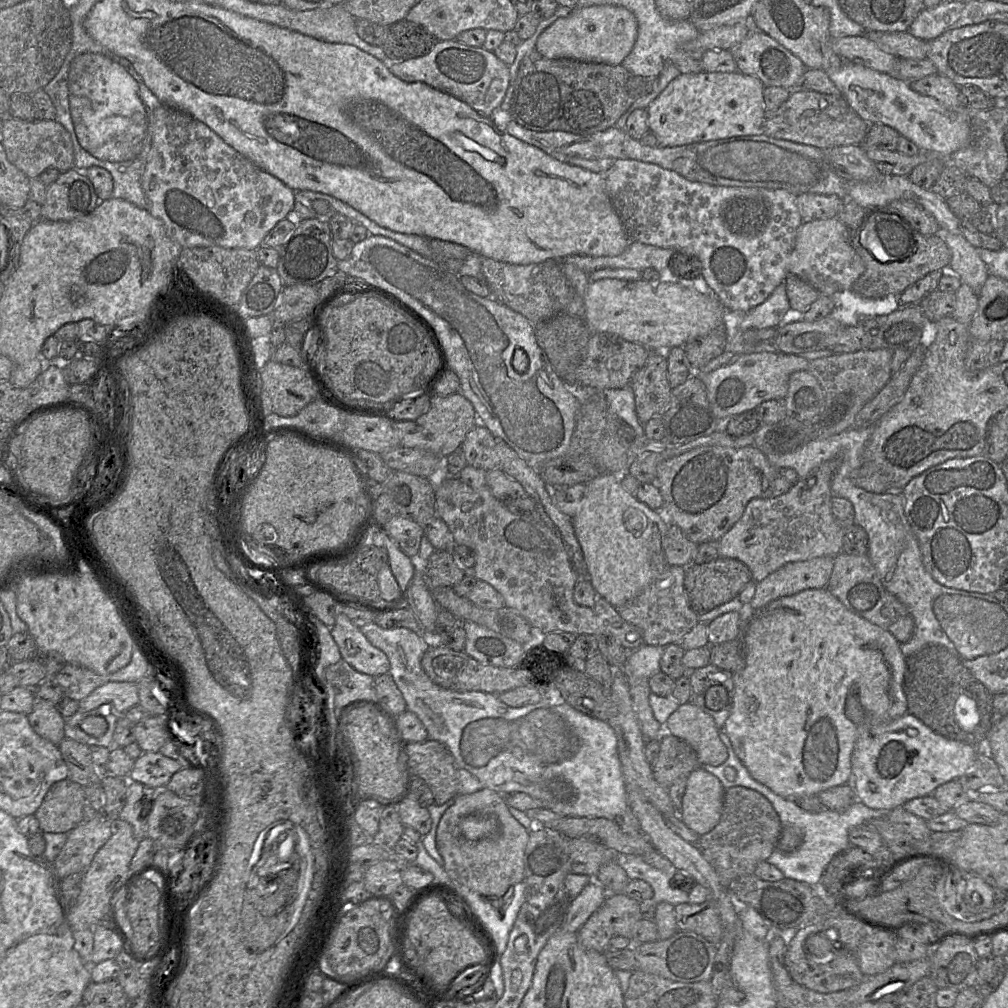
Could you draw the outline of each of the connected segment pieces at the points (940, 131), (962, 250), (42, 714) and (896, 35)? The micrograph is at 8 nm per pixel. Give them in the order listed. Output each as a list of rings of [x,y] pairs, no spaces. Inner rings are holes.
[[[844,62],[837,70],[826,70],[851,109],[864,121],[895,129],[914,142],[920,153],[950,156],[970,140],[970,124],[965,108],[949,108],[936,99],[911,89],[909,82],[858,63]]]
[[[939,231],[951,252],[947,271],[959,277],[962,284],[970,286],[977,294],[990,275],[977,249],[962,234]]]
[[[36,698],[27,718],[32,729],[39,736],[55,745],[59,745],[66,736],[66,719],[57,710],[57,705]]]
[[[866,31],[865,35],[882,51],[901,59],[925,59],[929,51],[929,43],[909,32],[877,32]]]

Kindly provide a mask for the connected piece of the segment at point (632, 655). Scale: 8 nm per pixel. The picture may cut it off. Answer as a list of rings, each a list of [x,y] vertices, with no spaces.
[[[644,644],[634,651],[629,651],[623,670],[626,678],[633,675],[638,678],[649,679],[660,670],[660,659],[664,647]]]

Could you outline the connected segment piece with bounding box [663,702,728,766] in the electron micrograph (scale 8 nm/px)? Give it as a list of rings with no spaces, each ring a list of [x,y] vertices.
[[[691,702],[679,705],[663,726],[663,732],[693,748],[701,765],[719,766],[727,760],[727,748],[720,740],[719,731],[714,719]]]

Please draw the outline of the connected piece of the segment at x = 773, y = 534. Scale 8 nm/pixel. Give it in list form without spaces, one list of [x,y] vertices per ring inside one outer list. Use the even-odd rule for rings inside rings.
[[[840,457],[833,458],[831,460],[825,461],[815,467],[806,477],[800,478],[797,483],[795,483],[790,490],[782,494],[781,496],[774,497],[774,498],[755,498],[749,501],[746,505],[744,513],[742,517],[734,524],[734,526],[722,536],[719,540],[719,549],[718,555],[722,558],[734,558],[741,562],[743,562],[751,571],[752,580],[756,583],[762,581],[766,578],[769,574],[773,573],[774,571],[778,570],[782,566],[790,562],[797,562],[797,561],[805,561],[810,560],[817,557],[836,557],[840,552],[842,552],[842,543],[843,543],[843,536],[844,536],[844,528],[842,528],[837,522],[835,517],[833,516],[831,510],[831,499],[833,497],[833,493],[831,490],[831,480],[833,475],[836,473],[840,466]]]

